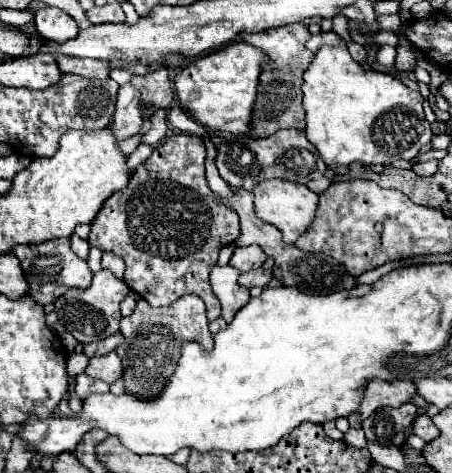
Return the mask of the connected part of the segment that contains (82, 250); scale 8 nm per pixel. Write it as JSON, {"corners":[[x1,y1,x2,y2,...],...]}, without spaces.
{"corners":[[76,233,70,237,70,245,72,245,72,251,80,257,80,259,88,259,88,251,90,251,90,245,88,245,88,241,84,241,84,239,80,239]]}

